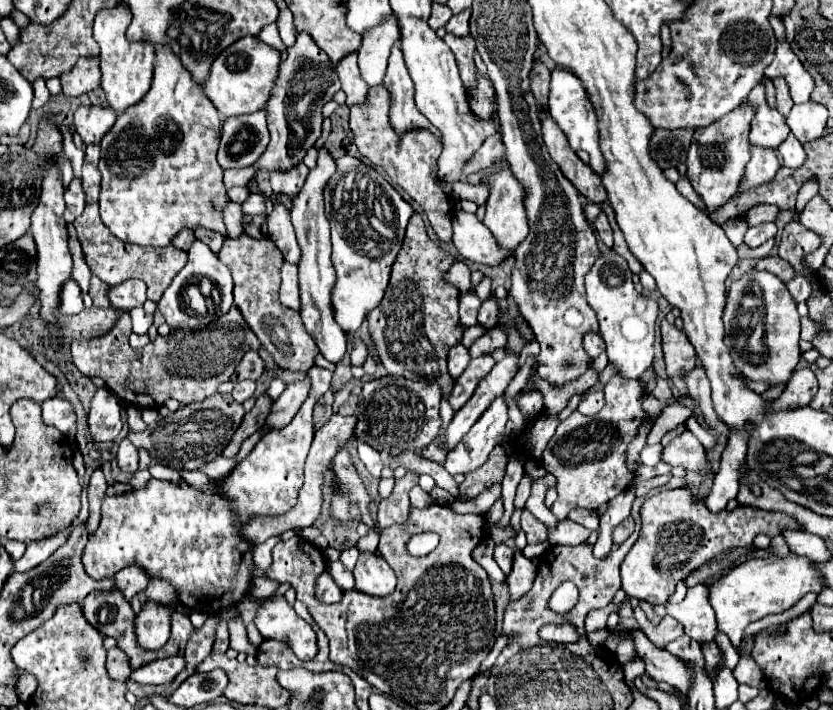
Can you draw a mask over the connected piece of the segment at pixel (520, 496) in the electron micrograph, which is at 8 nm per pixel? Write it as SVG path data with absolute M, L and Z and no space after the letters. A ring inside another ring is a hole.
M524 472L522 474L522 480L520 480L520 484L518 484L518 492L516 492L516 508L524 508L524 502L528 500L528 496L530 496L530 486L532 486L532 478Z

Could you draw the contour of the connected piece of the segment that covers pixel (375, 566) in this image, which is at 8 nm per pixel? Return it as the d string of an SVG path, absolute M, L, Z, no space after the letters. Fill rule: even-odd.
M380 552L360 554L354 568L354 580L354 590L368 596L390 596L396 588L396 574Z

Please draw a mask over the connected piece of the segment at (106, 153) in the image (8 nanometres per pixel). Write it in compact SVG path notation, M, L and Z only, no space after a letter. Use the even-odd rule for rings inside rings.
M168 44L158 46L150 92L140 100L140 104L126 108L126 112L118 116L110 132L106 132L100 142L100 216L108 230L116 238L140 246L168 246L172 236L176 236L186 226L204 226L226 237L222 210L228 202L228 196L222 184L222 168L216 162L220 126L222 120L218 110L210 104L210 100L206 100L202 86L194 82L186 68L182 68L182 62L178 56L174 56L174 52L170 52Z

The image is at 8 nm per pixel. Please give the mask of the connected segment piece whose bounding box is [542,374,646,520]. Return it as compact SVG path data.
M614 374L604 386L604 394L606 406L598 414L584 416L580 412L572 412L570 418L560 422L542 454L544 468L556 476L558 498L550 512L558 520L566 520L568 512L574 508L598 510L602 504L624 492L634 476L626 466L626 446L634 440L638 426L646 416L640 402L644 394L642 384Z

